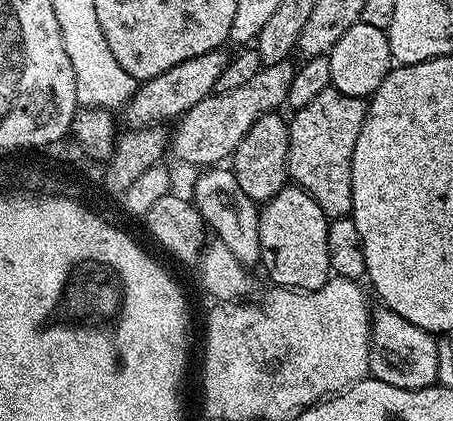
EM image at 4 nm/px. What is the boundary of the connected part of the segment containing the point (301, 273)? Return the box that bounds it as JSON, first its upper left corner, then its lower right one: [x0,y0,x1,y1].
[260,185,330,291]

